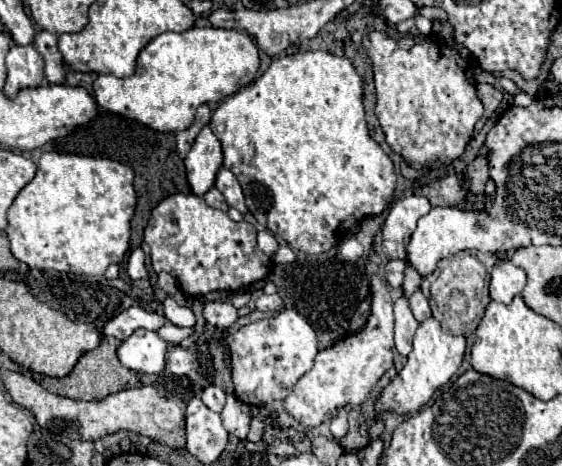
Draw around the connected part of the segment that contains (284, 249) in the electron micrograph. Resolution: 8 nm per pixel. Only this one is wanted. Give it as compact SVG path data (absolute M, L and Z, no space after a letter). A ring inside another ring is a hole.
M280 245L278 247L278 251L272 255L272 261L274 263L292 263L296 259L296 255L294 255L294 251L288 247L288 245Z

